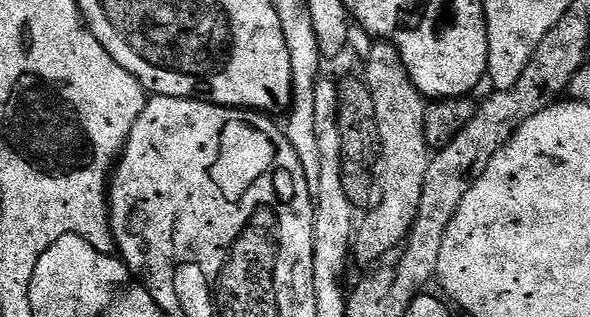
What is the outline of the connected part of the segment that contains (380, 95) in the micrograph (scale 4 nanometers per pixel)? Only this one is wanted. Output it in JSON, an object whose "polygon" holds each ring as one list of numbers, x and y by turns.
{"polygon":[[375,41,364,68,364,81,372,92,372,104,376,104,380,151,378,186,382,190,382,202,361,215,352,239,352,258,355,263,358,261,362,266,373,267,385,259,382,258,385,254,393,255,409,232,424,192,424,176,428,172,432,151,424,140,427,99,412,84,397,48,390,42]]}

